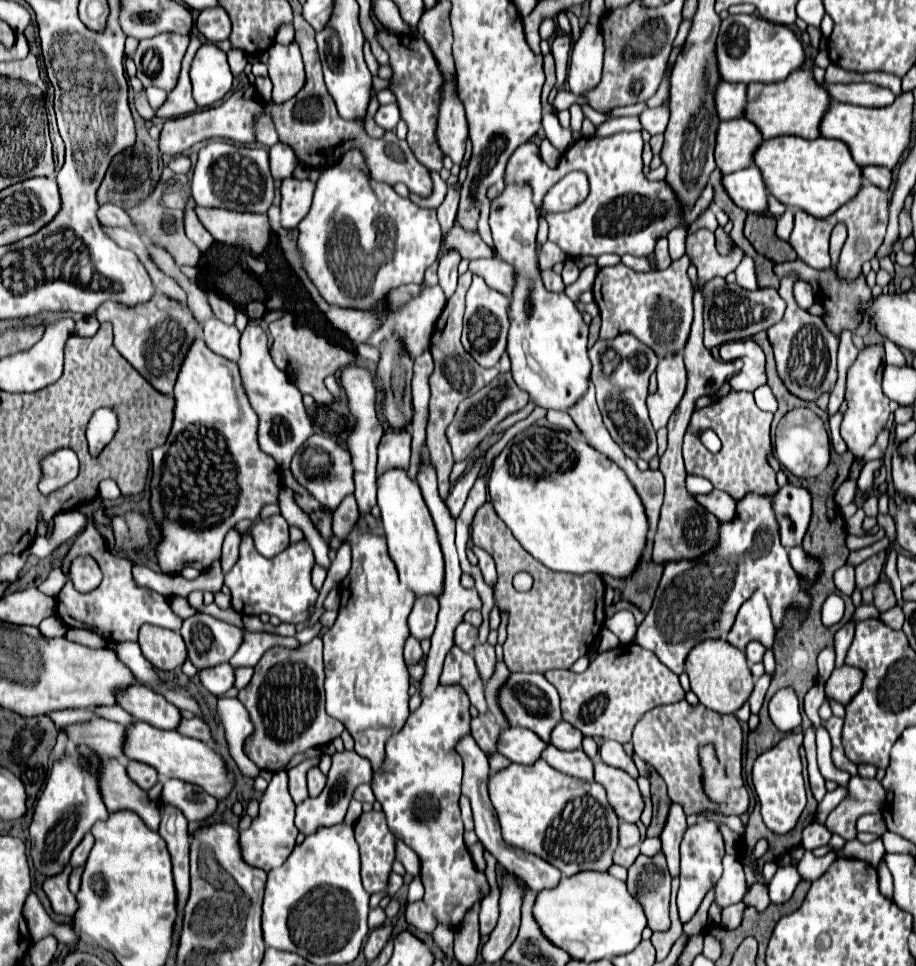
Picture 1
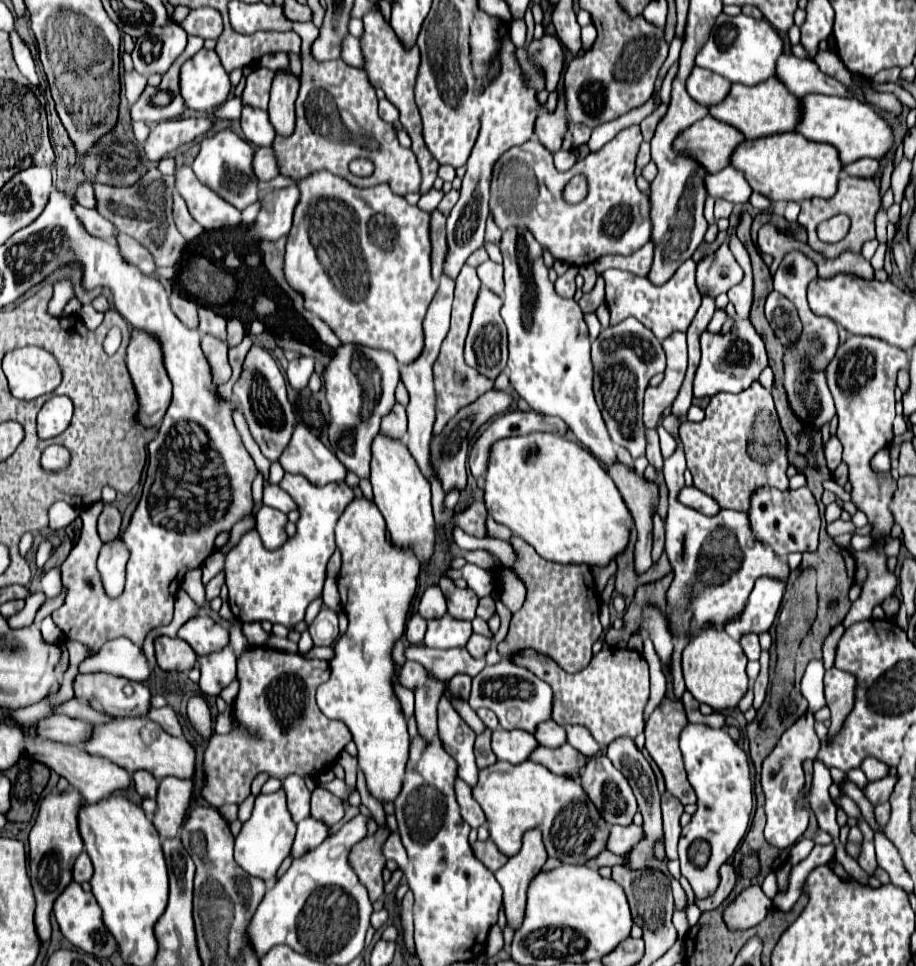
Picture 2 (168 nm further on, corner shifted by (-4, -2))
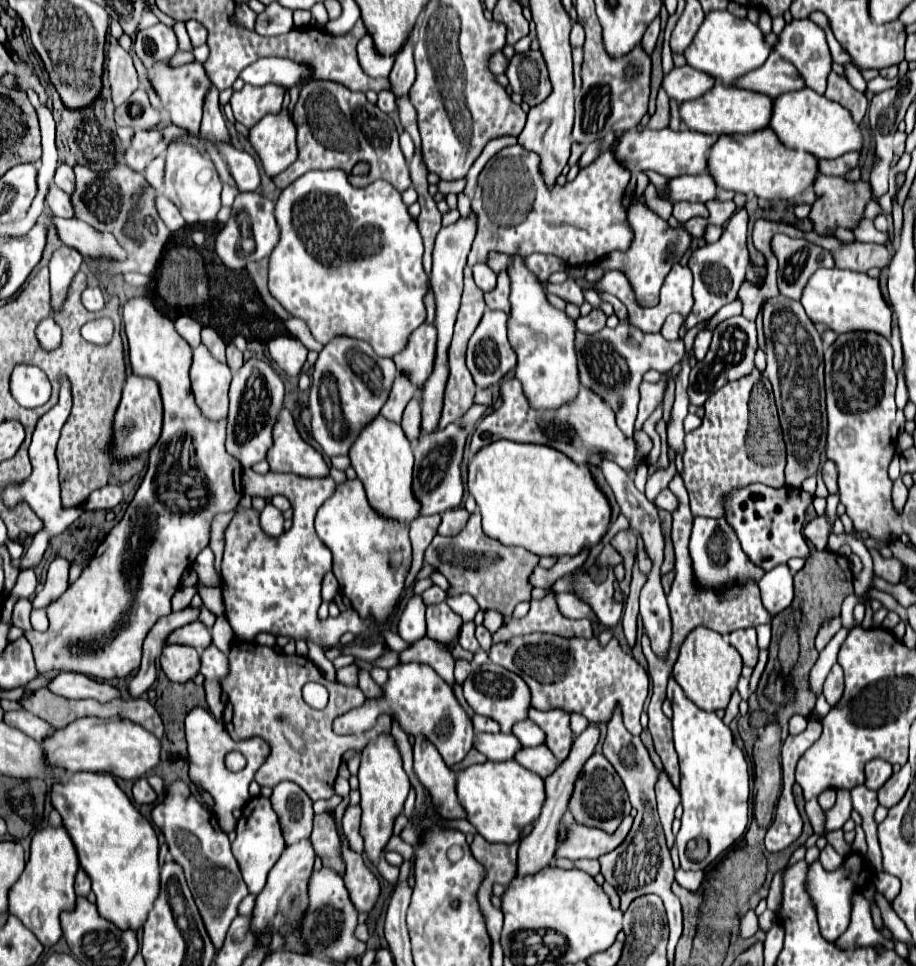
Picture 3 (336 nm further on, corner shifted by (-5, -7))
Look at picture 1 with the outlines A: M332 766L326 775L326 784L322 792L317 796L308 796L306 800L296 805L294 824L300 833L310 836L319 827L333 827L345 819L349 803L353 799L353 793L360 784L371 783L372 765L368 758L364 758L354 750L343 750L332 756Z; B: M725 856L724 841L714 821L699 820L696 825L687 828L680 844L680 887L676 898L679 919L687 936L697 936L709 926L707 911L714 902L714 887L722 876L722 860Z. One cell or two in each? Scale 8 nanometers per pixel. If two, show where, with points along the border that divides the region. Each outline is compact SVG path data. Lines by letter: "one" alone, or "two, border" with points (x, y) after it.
A: one
B: two, border (713, 888), (703, 896), (698, 908), (684, 925)

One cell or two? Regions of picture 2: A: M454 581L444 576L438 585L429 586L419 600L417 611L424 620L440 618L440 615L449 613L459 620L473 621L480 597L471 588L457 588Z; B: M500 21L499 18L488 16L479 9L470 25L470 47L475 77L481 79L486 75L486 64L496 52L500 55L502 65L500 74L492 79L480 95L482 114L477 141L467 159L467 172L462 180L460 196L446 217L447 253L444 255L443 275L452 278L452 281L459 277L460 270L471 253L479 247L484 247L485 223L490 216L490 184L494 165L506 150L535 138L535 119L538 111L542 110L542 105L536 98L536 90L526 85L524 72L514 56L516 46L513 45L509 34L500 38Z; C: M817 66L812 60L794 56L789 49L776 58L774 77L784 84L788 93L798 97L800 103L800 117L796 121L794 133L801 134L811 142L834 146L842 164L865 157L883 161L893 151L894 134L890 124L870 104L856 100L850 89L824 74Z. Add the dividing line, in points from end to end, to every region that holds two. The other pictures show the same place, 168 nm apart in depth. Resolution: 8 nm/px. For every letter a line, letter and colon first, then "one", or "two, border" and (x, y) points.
A: two, border (438, 584), (445, 598), (447, 612)
B: one
C: two, border (854, 96), (844, 97), (824, 93), (807, 93), (798, 97)

